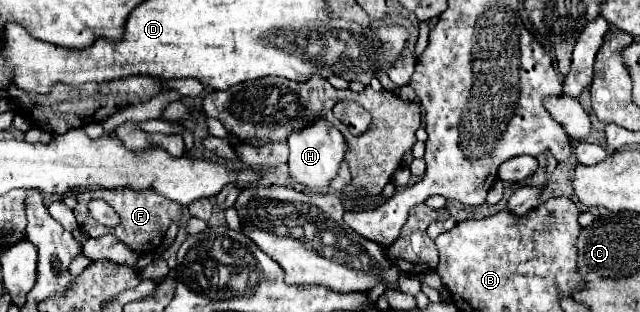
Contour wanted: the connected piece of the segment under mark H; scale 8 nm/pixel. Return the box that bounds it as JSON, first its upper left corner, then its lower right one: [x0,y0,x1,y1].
[288,121,346,195]

